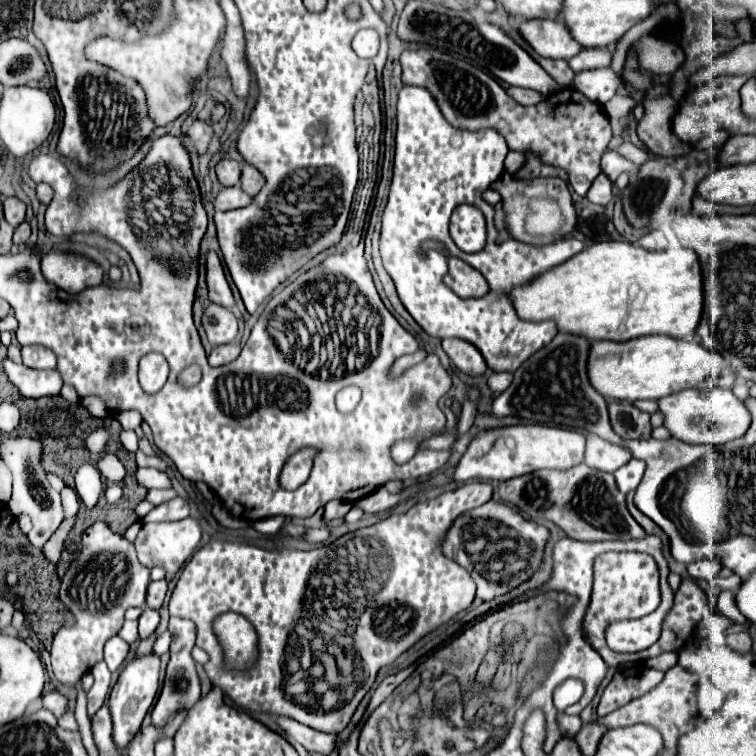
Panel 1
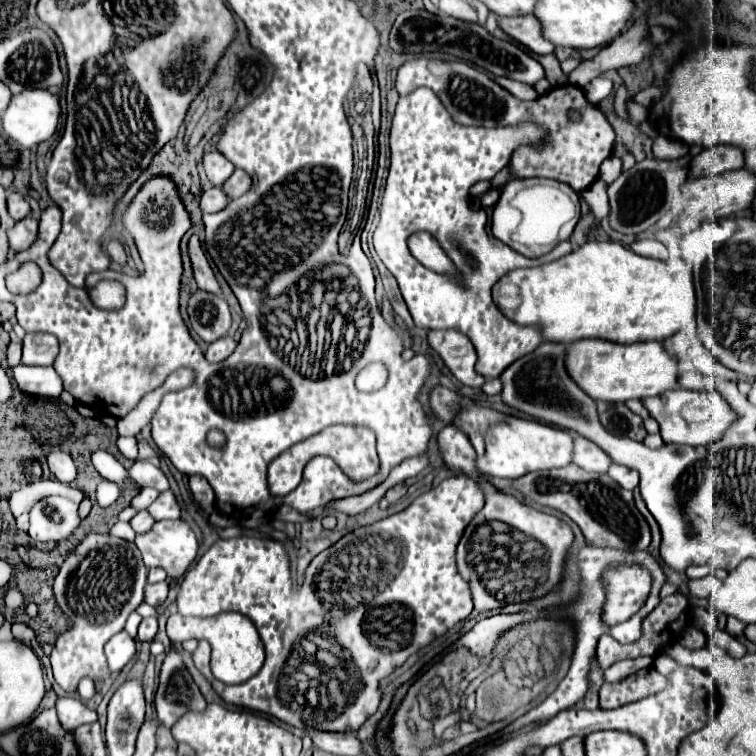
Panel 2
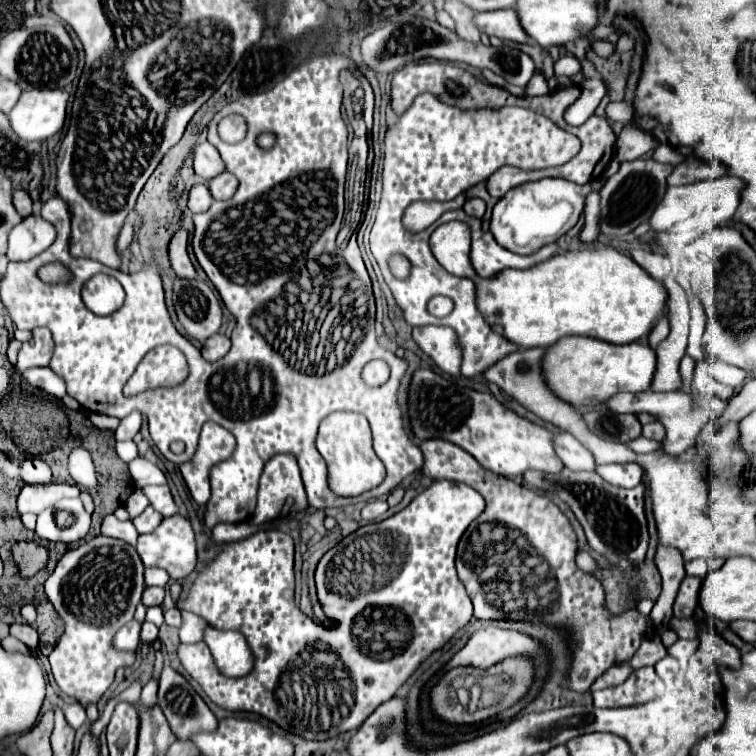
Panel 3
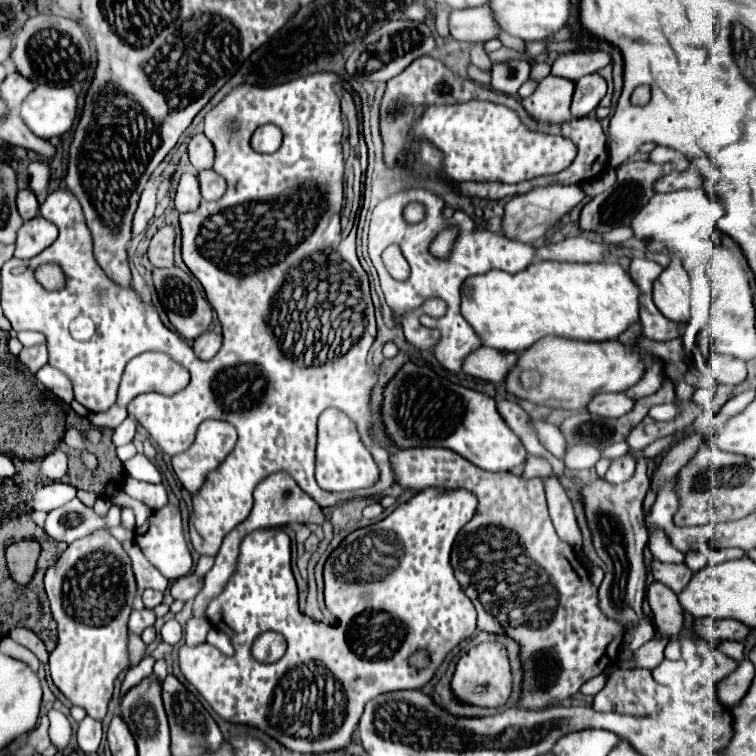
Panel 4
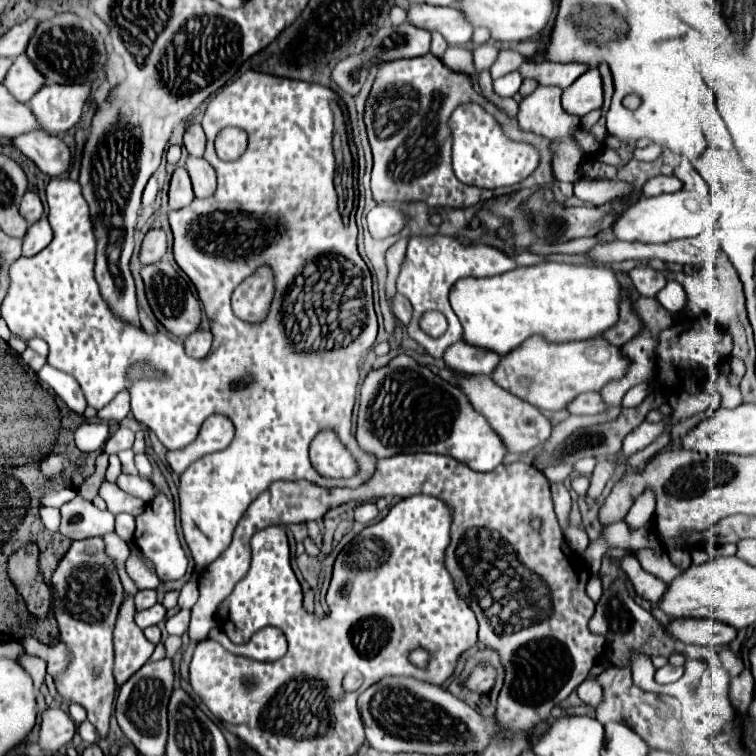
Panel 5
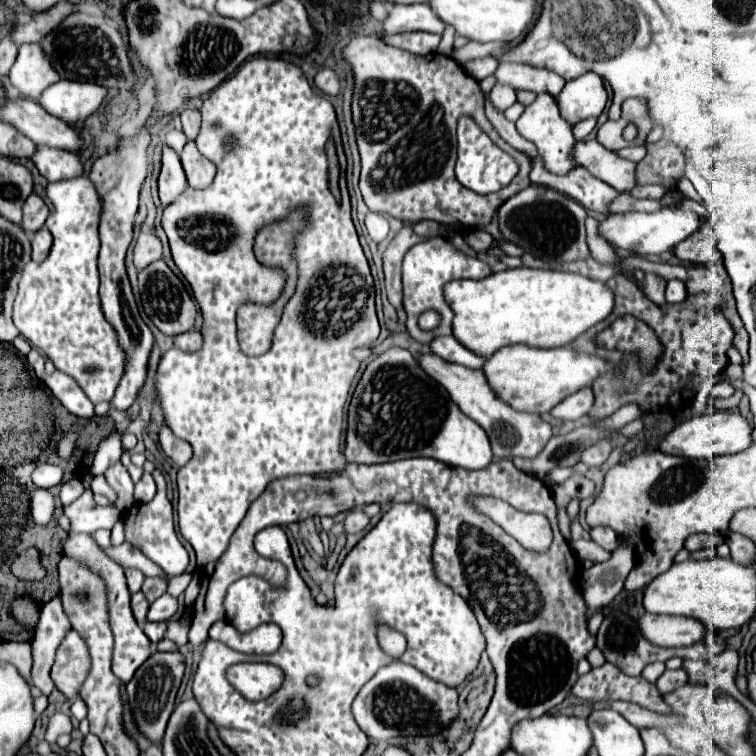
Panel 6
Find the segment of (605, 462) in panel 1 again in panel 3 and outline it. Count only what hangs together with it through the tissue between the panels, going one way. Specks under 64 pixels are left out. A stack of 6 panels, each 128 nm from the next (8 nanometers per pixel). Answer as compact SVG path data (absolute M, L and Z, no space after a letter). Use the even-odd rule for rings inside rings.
M560 432L554 436L554 446L564 462L566 468L570 470L596 470L594 456L568 432Z

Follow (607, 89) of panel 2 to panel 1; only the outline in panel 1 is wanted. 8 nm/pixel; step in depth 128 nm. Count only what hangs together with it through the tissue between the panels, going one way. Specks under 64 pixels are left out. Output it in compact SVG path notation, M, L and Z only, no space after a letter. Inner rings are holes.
M594 68L594 70L578 72L570 86L582 92L588 100L596 104L606 104L610 98L618 94L622 80L612 68Z

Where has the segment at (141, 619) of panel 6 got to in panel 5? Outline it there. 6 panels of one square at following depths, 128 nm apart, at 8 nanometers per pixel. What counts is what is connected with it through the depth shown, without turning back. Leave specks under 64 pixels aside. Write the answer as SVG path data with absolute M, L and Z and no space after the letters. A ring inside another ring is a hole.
M140 590L140 592L136 594L134 602L136 602L136 610L146 610L146 608L150 608L152 604L158 602L158 594L156 594L156 590Z

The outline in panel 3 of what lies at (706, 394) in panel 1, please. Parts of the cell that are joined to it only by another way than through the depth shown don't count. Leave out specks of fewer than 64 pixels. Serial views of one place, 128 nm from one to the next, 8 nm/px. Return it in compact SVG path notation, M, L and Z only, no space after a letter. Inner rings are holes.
M650 390L650 392L640 392L640 394L612 396L612 400L608 400L606 406L614 412L632 412L632 414L648 412L648 414L656 416L658 422L662 422L666 428L662 448L666 454L676 456L676 454L682 454L684 450L688 450L690 446L694 446L698 442L698 436L702 434L702 430L708 426L708 422L712 422L724 414L728 402L724 402L720 398L696 400L696 394L692 394L692 392L686 394L682 390L674 390L674 392L652 392Z

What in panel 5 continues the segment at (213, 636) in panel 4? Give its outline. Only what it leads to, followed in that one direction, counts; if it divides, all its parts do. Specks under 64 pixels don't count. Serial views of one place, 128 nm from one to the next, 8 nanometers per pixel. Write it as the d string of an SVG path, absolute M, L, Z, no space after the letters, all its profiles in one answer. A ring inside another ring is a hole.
M273 626L262 628L252 636L250 642L243 645L232 644L220 628L212 628L208 636L212 640L220 642L232 654L246 656L260 662L278 660L284 656L284 652L288 648L283 632Z

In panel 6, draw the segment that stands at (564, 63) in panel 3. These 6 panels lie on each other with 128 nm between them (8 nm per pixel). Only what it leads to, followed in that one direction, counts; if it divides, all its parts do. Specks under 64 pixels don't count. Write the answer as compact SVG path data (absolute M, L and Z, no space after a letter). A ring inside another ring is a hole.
M502 62L496 70L496 80L506 82L514 88L532 90L532 92L548 92L552 96L558 96L558 92L564 88L566 80L564 76L546 70L546 68L534 68L530 64L516 64L516 62Z

